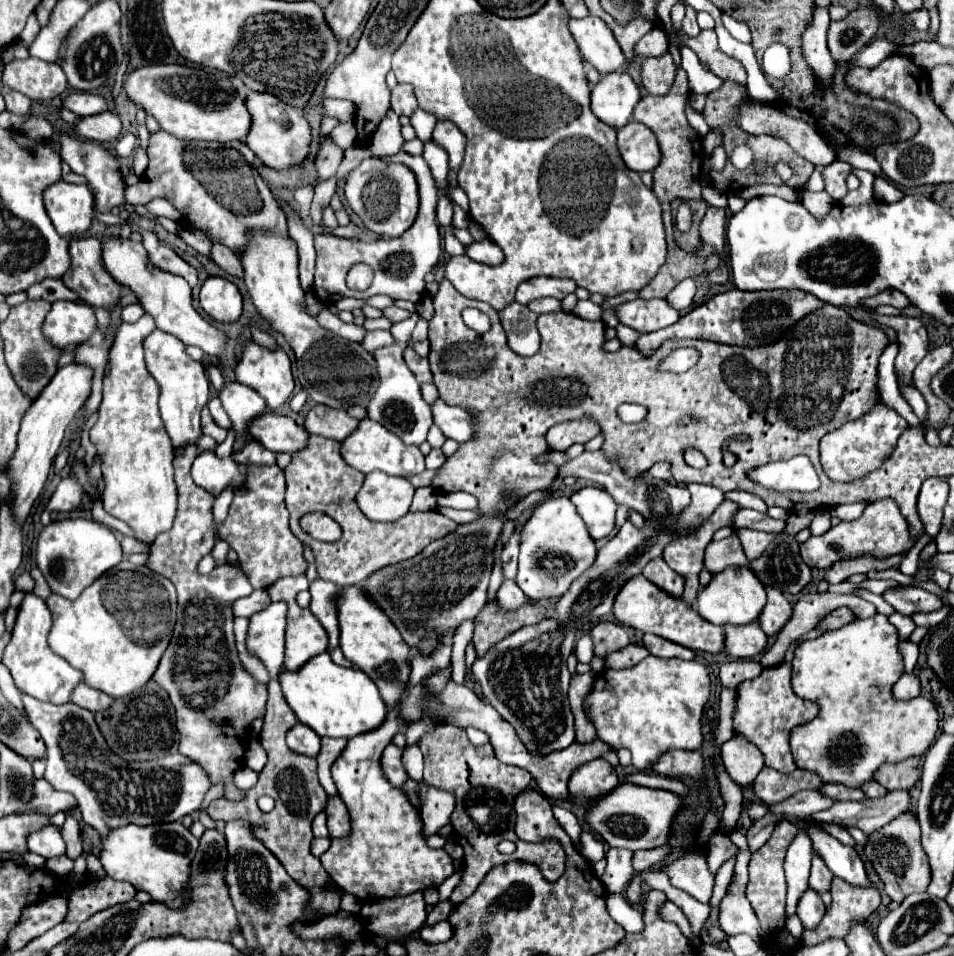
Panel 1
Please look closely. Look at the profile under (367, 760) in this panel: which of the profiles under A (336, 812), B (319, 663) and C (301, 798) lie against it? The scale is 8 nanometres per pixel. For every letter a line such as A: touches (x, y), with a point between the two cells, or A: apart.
A: touches (349, 818)
B: touches (372, 730)
C: touches (324, 869)

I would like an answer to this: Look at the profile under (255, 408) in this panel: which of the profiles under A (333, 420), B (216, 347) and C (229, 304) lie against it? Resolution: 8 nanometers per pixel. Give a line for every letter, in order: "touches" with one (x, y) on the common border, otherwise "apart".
A: apart
B: apart
C: apart

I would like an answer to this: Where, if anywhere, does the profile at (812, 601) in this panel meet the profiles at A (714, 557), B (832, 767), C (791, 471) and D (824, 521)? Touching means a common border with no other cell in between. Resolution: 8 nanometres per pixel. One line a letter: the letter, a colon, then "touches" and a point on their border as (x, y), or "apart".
A: apart
B: touches (865, 617)
C: apart
D: apart

